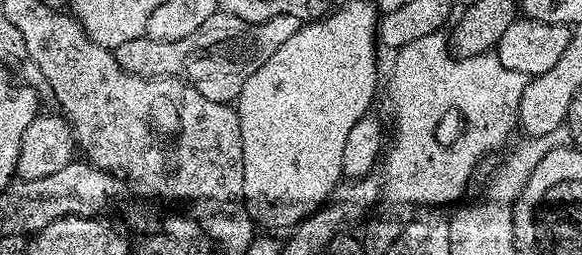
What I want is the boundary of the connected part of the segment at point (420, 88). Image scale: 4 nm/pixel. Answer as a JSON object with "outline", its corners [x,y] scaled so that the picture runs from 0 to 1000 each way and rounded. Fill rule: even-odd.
{"outline":[[[765,129],[746,133],[708,157],[680,196],[677,247],[670,259],[670,310],[662,310],[660,353],[670,380],[670,416],[677,427],[677,545],[668,545],[660,604],[663,686],[653,698],[653,761],[670,808],[698,808],[706,792],[711,816],[759,816],[771,776],[787,776],[801,745],[821,631],[840,588],[849,588],[881,510],[887,510],[890,412],[907,318],[905,294],[880,282],[859,251],[854,208],[837,204],[809,227],[777,220],[770,192]],[[782,416],[801,475],[801,514],[782,549],[780,573],[758,573],[746,557],[746,522],[753,510],[753,475]]]}

